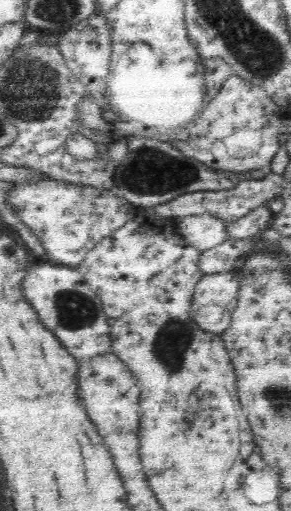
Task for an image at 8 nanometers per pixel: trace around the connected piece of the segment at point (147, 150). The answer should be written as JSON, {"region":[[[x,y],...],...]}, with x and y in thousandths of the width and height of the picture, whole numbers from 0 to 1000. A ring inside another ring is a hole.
{"region":[[[440,264],[436,286],[440,299],[399,325],[388,352],[399,380],[467,409],[560,403],[570,393],[667,374],[770,374],[804,366],[825,352],[890,352],[914,341],[914,333],[880,331],[849,339],[742,335],[704,319],[646,307],[591,282],[522,268]]]}

